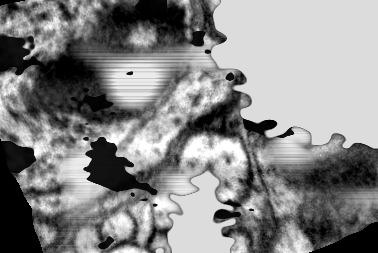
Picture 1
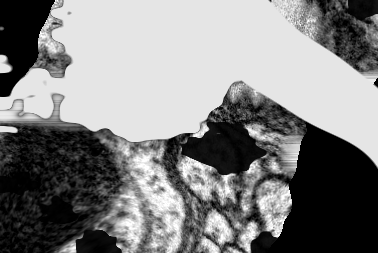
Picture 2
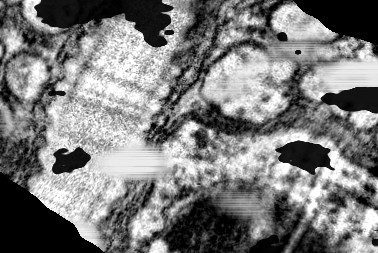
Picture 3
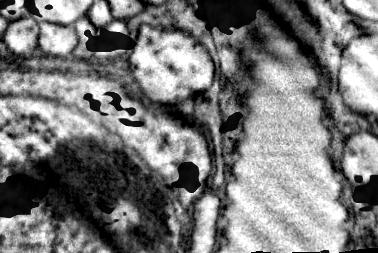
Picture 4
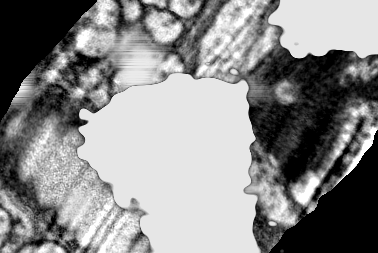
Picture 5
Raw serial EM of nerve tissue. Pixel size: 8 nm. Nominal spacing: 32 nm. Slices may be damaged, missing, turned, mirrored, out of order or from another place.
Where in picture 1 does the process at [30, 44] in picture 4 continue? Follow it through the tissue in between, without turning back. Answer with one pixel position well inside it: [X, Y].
[87, 243]

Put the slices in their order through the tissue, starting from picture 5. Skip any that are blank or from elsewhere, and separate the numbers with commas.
5, 3, 2, 1, 4

